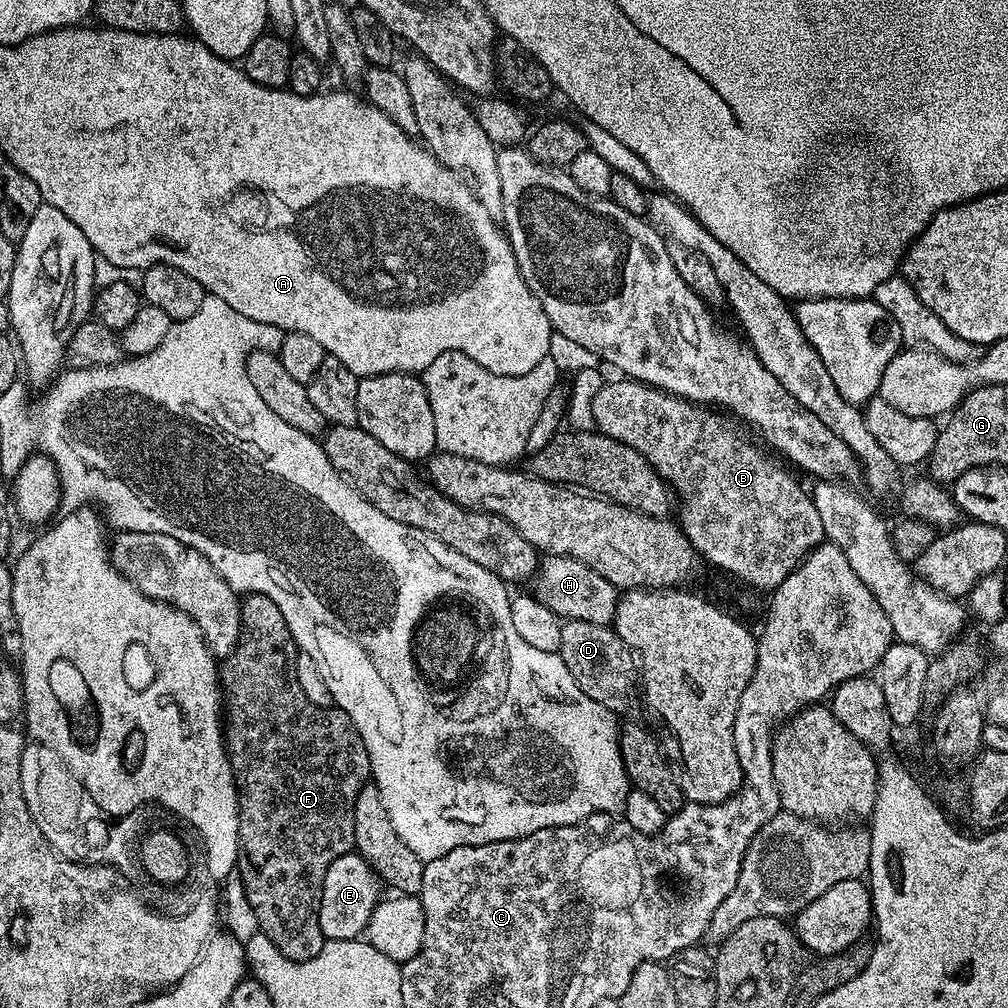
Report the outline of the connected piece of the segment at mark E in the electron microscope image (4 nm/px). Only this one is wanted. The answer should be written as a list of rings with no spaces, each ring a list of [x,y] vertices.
[[[353,850],[334,858],[326,870],[320,891],[320,925],[325,940],[355,940],[365,935],[365,928],[376,905],[382,899],[382,881],[376,871]]]

